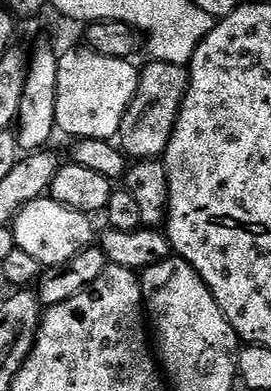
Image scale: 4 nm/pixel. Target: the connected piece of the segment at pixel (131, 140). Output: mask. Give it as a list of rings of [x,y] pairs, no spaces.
[[[153,59],[145,68],[140,68],[137,92],[123,117],[119,136],[119,146],[130,160],[161,159],[164,156],[188,88],[188,66]]]

